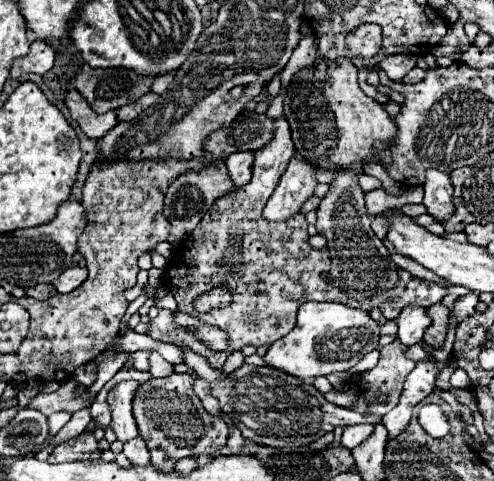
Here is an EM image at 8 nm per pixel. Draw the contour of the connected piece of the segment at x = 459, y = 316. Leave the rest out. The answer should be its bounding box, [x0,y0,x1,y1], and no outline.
[450,292,478,322]

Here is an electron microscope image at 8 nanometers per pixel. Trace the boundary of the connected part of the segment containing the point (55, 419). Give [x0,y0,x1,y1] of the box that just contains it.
[44,413,71,442]

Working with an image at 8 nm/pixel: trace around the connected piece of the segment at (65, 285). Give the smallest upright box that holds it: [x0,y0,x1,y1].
[52,266,88,294]

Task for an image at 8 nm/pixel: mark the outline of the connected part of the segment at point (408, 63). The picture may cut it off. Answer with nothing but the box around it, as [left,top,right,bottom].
[378,54,416,82]

